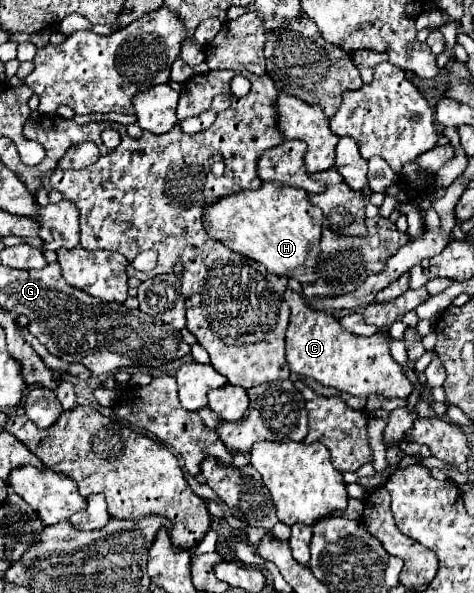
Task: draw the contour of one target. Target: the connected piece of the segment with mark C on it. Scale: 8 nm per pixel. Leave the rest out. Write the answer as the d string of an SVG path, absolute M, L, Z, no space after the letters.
M286 289L284 297L292 311L290 325L286 331L286 359L294 373L314 377L322 385L334 387L356 397L382 393L388 399L408 399L414 387L402 373L402 367L394 361L390 353L390 341L384 333L378 331L370 337L350 335L350 331L342 331L340 321L336 317L312 309L292 289Z

